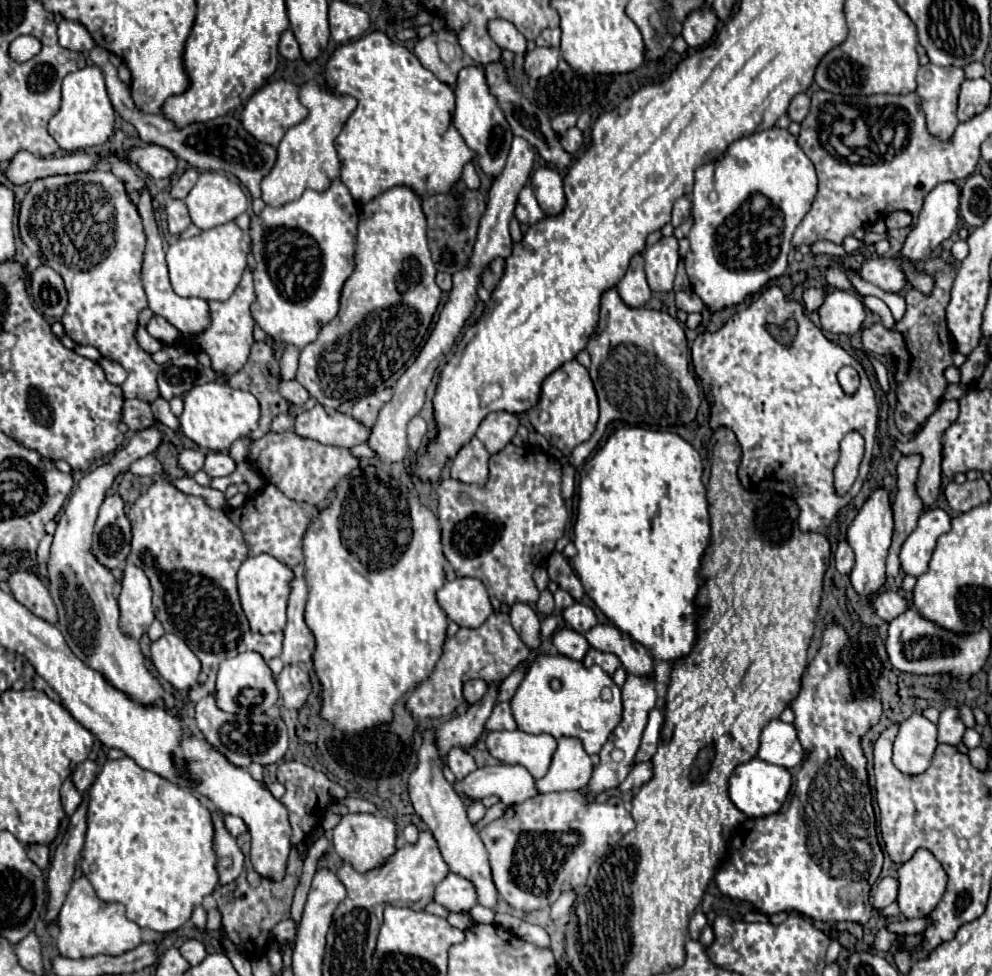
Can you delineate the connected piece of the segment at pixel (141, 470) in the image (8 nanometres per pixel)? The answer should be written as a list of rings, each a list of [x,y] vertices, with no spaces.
[[[148,454],[148,456],[140,458],[140,460],[136,460],[130,466],[130,472],[136,474],[136,476],[154,476],[154,474],[162,472],[162,464],[154,454]]]

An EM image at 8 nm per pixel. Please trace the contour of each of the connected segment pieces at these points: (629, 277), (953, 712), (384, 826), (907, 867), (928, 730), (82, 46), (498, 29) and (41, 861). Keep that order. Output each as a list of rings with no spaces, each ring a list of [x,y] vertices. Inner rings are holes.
[[[636,256],[632,262],[630,262],[630,268],[626,272],[626,276],[620,280],[620,284],[616,286],[620,298],[624,300],[626,306],[630,308],[638,308],[638,306],[644,306],[650,302],[650,288],[648,288],[648,282],[646,282],[646,276],[644,276],[644,260],[642,256]]]
[[[946,708],[940,712],[938,720],[938,742],[958,746],[962,742],[962,736],[966,732],[966,726],[962,724],[956,708]]]
[[[346,814],[332,830],[332,846],[338,856],[344,862],[352,864],[358,872],[370,872],[384,866],[396,852],[396,824],[390,818],[378,814]]]
[[[920,848],[914,852],[914,856],[908,862],[898,866],[898,882],[900,882],[900,886],[898,886],[900,912],[906,918],[922,918],[940,902],[940,898],[946,890],[948,876],[946,876],[942,864],[936,860],[936,856],[930,850]]]
[[[912,714],[900,724],[892,760],[904,774],[916,776],[928,768],[936,746],[936,724],[920,714]]]
[[[62,20],[58,24],[58,38],[64,48],[72,48],[72,50],[86,52],[86,54],[94,46],[94,40],[88,34],[88,30],[84,28],[84,24],[80,24],[76,20]]]
[[[502,18],[490,20],[488,22],[488,32],[490,32],[490,38],[500,48],[506,48],[506,50],[510,50],[514,54],[524,54],[526,52],[526,38],[514,28],[512,22],[502,20]]]
[[[38,844],[28,846],[28,858],[42,870],[46,870],[50,866],[50,850],[48,850],[48,846],[38,846]]]

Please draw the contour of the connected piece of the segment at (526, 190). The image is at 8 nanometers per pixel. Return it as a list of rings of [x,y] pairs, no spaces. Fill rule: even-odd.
[[[524,186],[520,196],[518,196],[518,204],[516,204],[516,218],[518,222],[524,222],[524,224],[536,224],[536,220],[542,220],[544,218],[544,212],[542,208],[538,206],[536,202],[536,196],[532,192],[530,186]]]

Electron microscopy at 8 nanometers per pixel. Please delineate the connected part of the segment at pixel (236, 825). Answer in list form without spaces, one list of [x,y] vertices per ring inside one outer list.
[[[226,816],[224,818],[224,822],[226,822],[226,828],[230,830],[230,834],[232,836],[238,836],[238,834],[244,834],[246,832],[246,824],[244,824],[244,820],[242,818],[238,818],[238,816]]]

